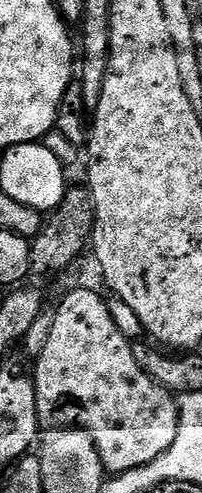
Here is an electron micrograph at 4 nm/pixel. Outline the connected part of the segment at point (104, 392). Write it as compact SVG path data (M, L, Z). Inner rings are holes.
M82 288L62 295L48 344L32 366L39 427L86 430L110 476L152 464L176 440L175 395L153 382L136 364L132 342L116 326L106 298Z

